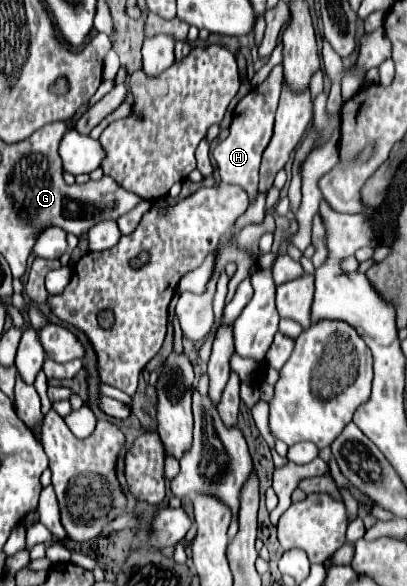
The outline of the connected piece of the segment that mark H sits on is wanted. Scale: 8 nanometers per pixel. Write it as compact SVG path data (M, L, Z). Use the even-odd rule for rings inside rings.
M275 66L263 84L259 84L243 100L239 100L239 104L233 110L229 136L223 142L219 142L217 148L213 150L213 158L217 162L221 180L225 184L237 184L245 188L245 192L249 194L249 200L255 200L259 192L257 184L259 184L261 154L267 148L273 134L273 118L275 118L275 110L281 96L281 86L283 86L283 66Z

